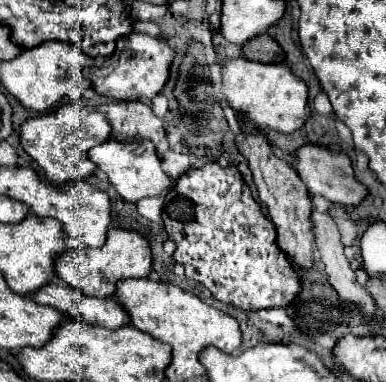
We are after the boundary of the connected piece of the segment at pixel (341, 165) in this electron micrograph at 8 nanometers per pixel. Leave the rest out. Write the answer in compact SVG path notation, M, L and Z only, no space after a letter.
M304 145L296 151L296 171L300 179L304 179L310 193L322 195L330 203L360 205L370 195L370 189L356 179L352 161L344 151L330 151L328 147L320 145Z

